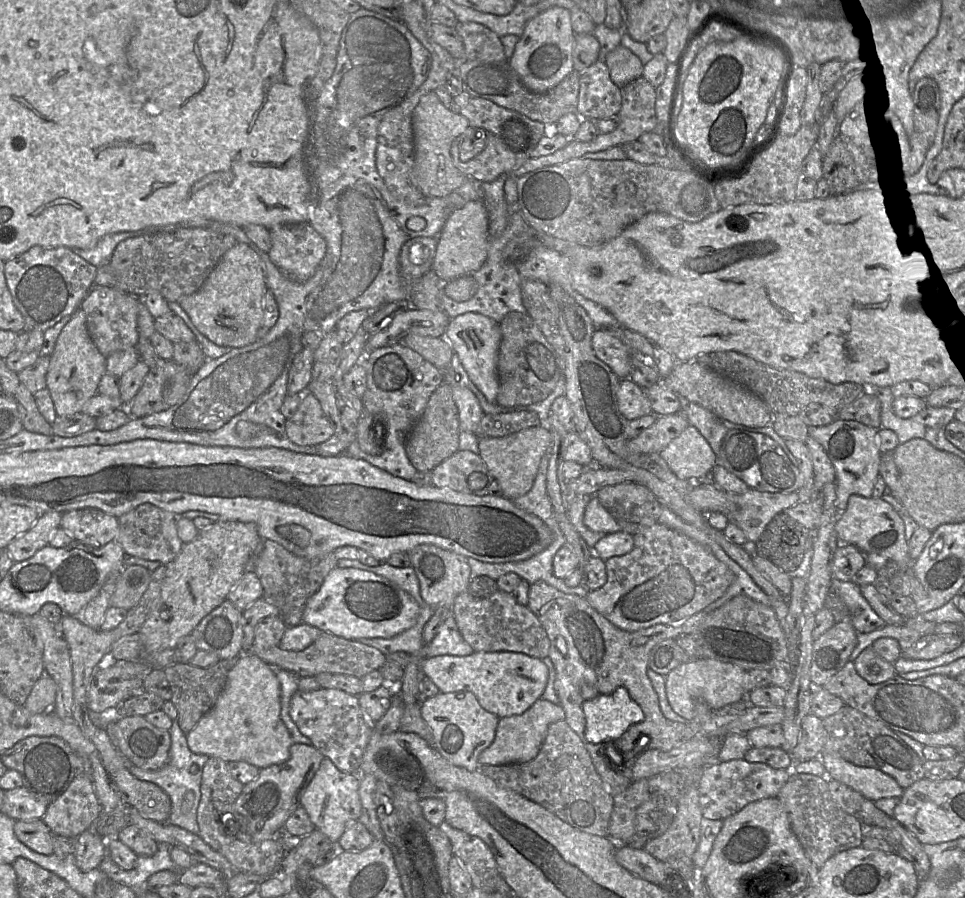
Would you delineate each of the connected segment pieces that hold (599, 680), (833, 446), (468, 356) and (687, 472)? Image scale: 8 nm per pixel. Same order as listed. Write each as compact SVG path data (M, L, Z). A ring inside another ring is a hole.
M543 581L530 584L527 607L541 621L551 641L548 657L555 669L555 691L565 712L564 721L584 743L597 773L611 795L622 793L632 783L632 768L624 765L614 767L616 761L622 760L627 751L629 760L636 759L647 750L668 751L700 735L700 728L696 722L672 721L664 717L647 670L649 654L653 647L664 640L693 634L708 615L705 611L684 621L625 631L608 621L590 606L585 598L561 592ZM557 638L566 642L567 654L562 654L556 647ZM619 687L624 687L629 696L641 707L644 720L631 725L620 738L610 744L589 742L585 738L586 721L582 708L584 701L597 694L611 694Z
M835 419L825 426L809 426L808 436L818 441L829 456L836 473L835 506L840 515L846 512L850 496L871 498L876 480L880 476L882 453L879 449L879 429L855 420Z
M468 312L450 319L445 338L451 344L456 358L468 374L470 381L491 403L497 403L499 381L497 358L501 340L499 324L482 314Z
M689 425L660 453L671 471L680 479L706 480L717 465L717 455L705 437Z

